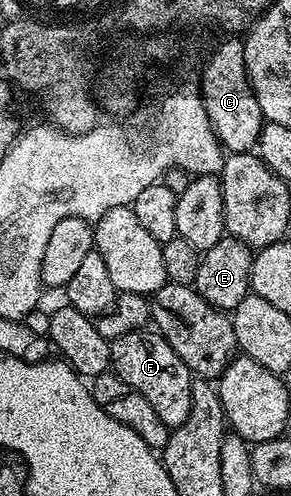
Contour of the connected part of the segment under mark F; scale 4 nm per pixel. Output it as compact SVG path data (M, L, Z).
M142 330L123 334L123 338L112 341L111 368L127 386L135 386L151 406L155 406L155 414L163 418L170 430L177 428L191 414L192 382L194 377L189 367L171 350L164 337L153 330Z

